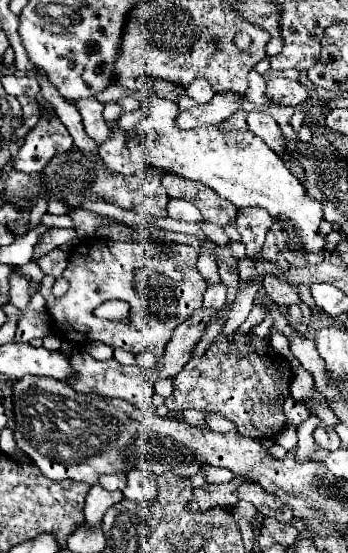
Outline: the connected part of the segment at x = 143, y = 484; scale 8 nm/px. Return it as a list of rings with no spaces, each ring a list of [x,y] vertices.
[[[131,469],[127,473],[127,479],[129,479],[129,483],[123,489],[125,499],[133,499],[133,501],[139,501],[139,503],[149,503],[151,499],[157,497],[157,487],[155,487],[157,475],[145,473],[143,469]]]

